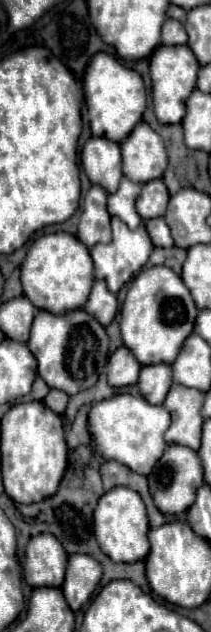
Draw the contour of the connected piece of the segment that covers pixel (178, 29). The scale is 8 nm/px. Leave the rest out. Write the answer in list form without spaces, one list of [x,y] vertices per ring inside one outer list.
[[[167,19],[161,31],[161,43],[167,45],[183,45],[187,43],[187,33],[183,31],[183,25],[177,19]]]

